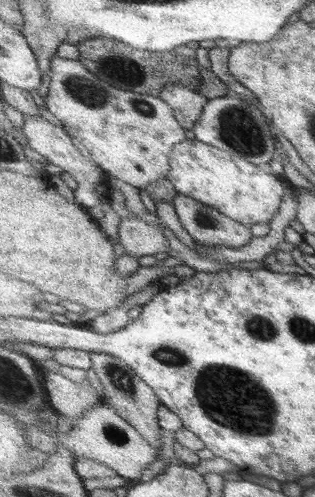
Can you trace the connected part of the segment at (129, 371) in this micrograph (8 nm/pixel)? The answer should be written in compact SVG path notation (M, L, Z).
M92 353L94 371L101 379L101 383L108 395L107 403L110 403L124 419L128 419L156 449L162 453L162 425L160 423L160 405L163 405L156 390L146 383L139 373L128 361L120 359L108 353Z

